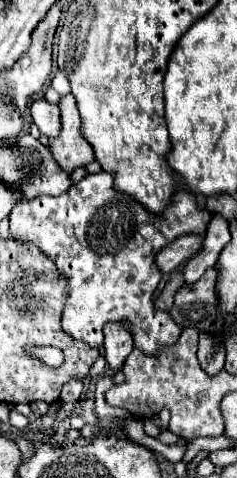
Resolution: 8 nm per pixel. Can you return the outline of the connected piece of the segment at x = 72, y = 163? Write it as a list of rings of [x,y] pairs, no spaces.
[[[68,93],[60,99],[61,131],[56,139],[50,139],[48,147],[56,159],[56,163],[72,173],[78,167],[86,167],[94,161],[94,151],[86,145],[86,139],[80,133],[80,115],[76,109],[74,95]]]

